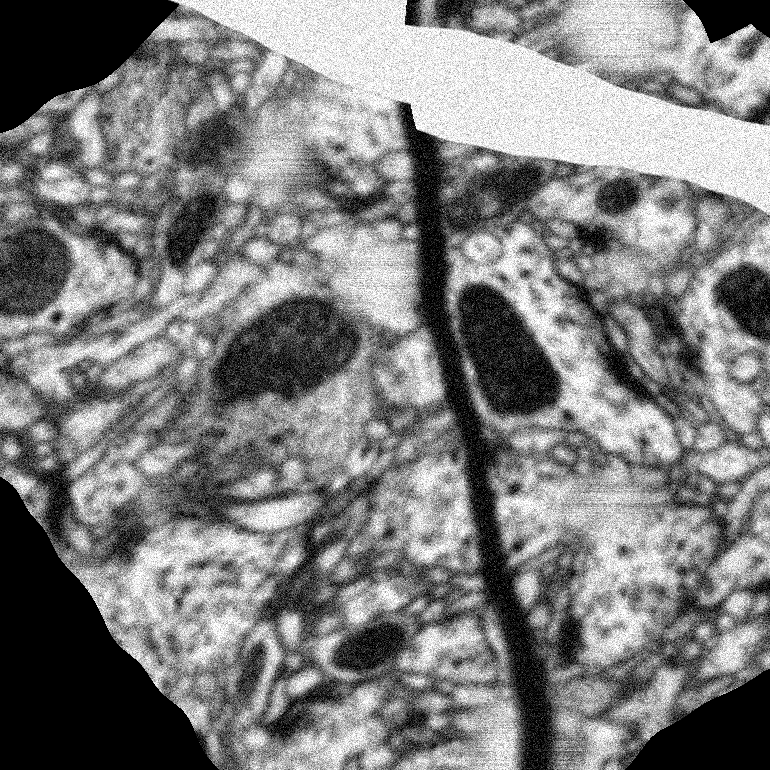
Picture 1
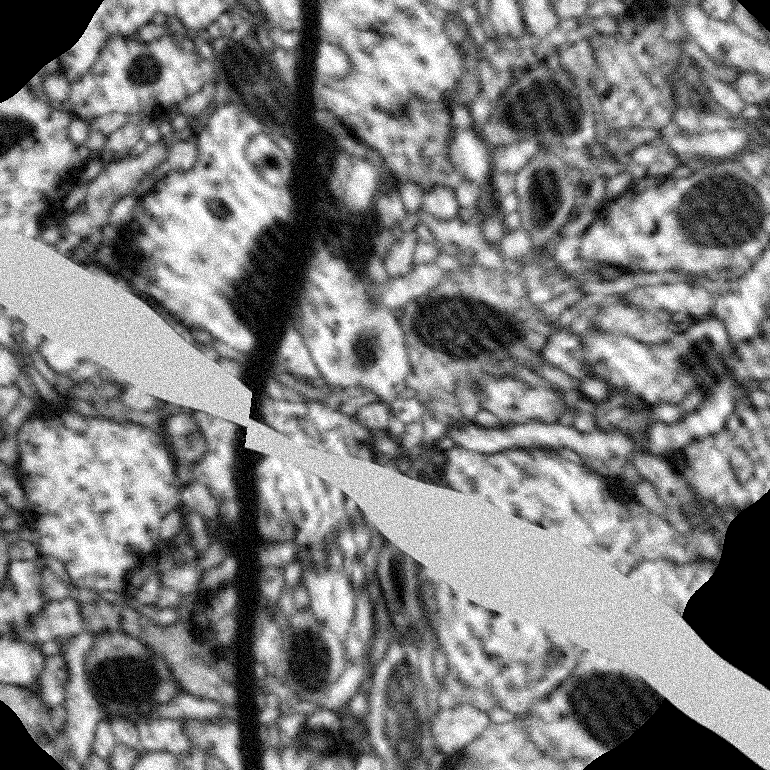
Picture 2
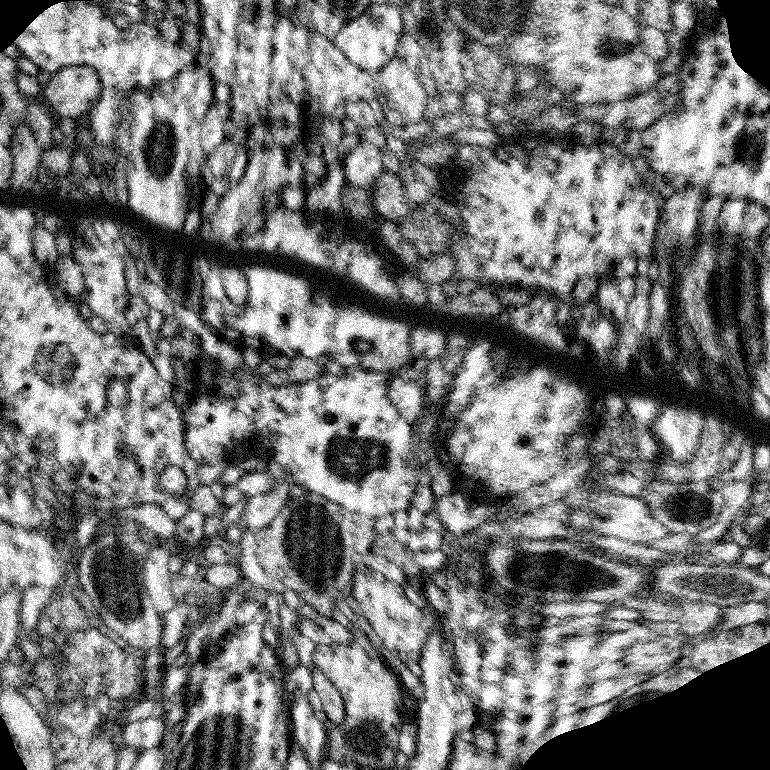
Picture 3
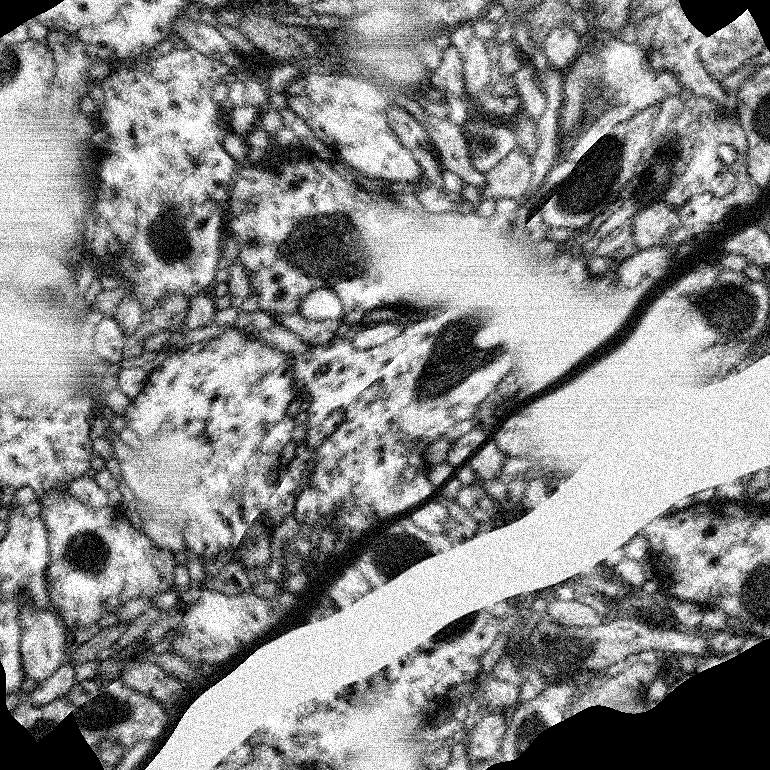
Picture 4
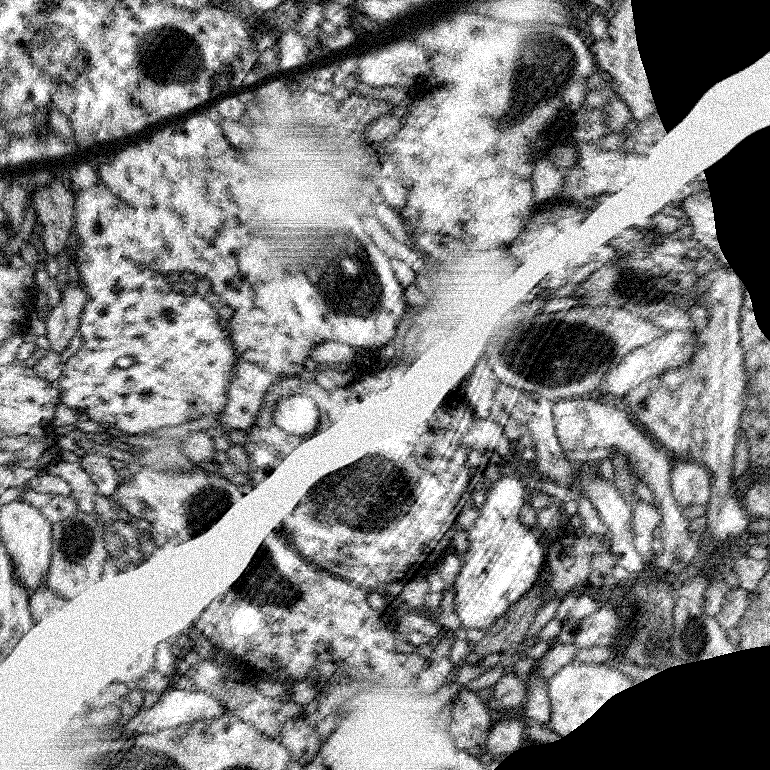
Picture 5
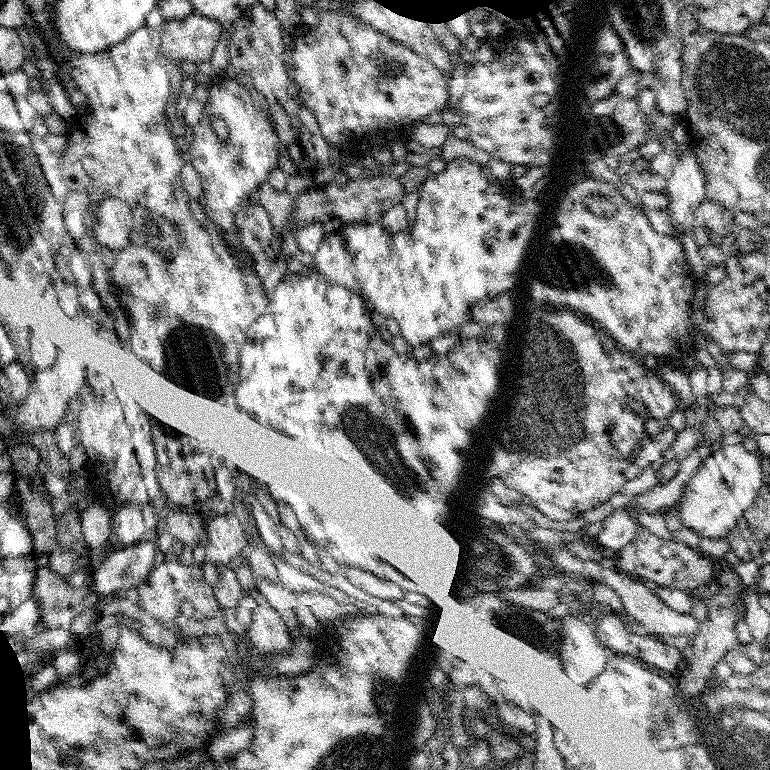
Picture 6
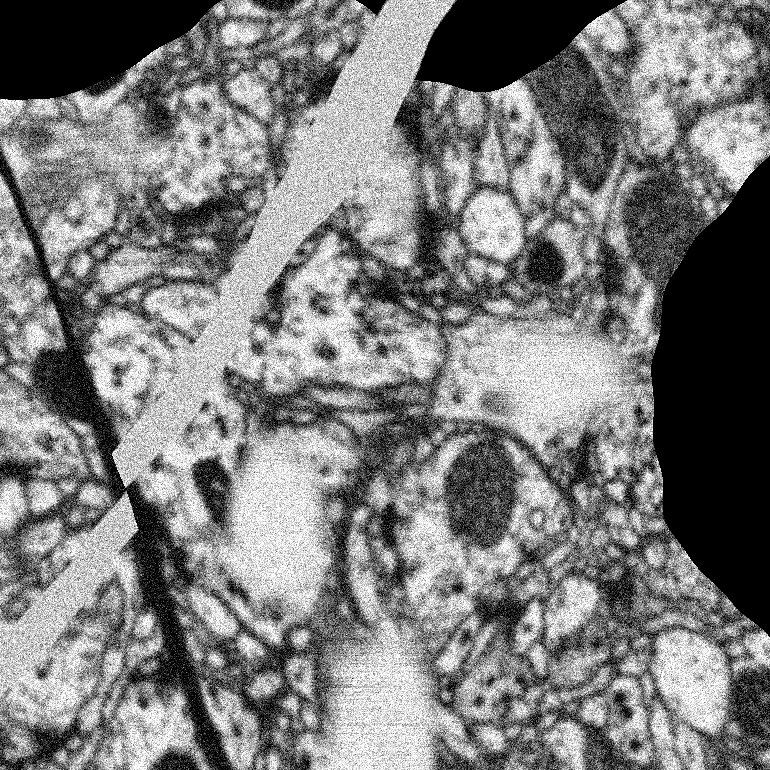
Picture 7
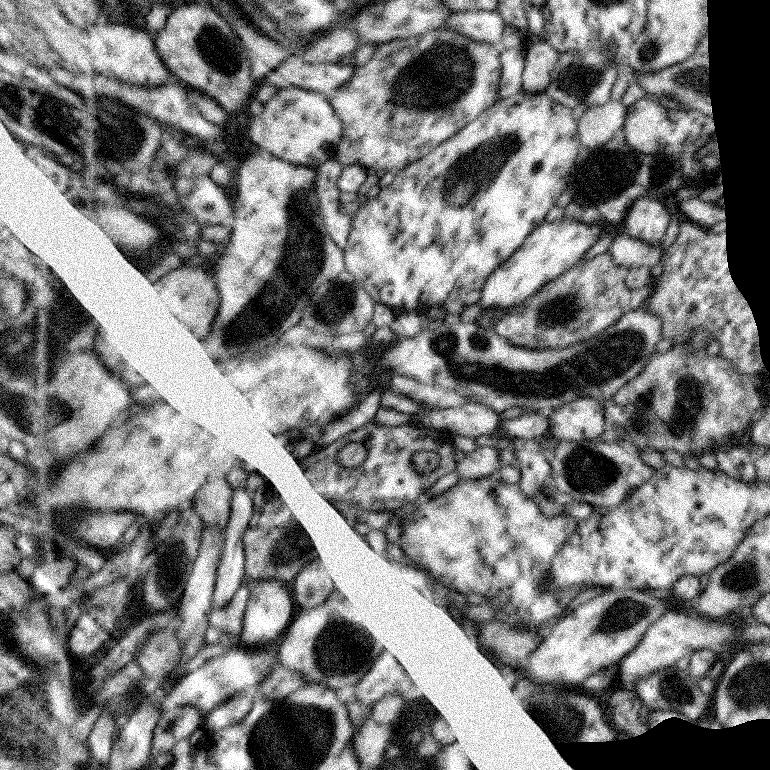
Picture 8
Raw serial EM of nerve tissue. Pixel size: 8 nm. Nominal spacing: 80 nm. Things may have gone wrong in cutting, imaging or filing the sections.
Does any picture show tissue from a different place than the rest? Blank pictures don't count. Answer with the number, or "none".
8

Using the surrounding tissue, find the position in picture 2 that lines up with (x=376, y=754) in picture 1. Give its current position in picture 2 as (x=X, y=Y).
(x=269, y=765)

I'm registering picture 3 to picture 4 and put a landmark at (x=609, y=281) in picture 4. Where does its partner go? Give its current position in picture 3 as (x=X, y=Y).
(x=423, y=595)

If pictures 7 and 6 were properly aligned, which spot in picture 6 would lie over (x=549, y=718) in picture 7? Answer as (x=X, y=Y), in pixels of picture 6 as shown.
(x=721, y=586)

